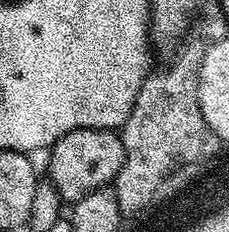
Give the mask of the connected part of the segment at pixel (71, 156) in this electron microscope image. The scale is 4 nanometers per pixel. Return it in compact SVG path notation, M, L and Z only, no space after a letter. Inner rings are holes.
M79 128L56 141L50 149L48 172L61 201L75 202L94 190L111 185L124 164L124 141L106 128Z

